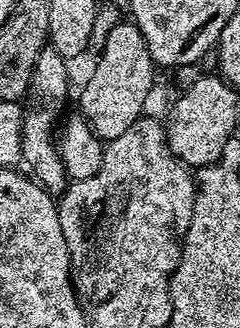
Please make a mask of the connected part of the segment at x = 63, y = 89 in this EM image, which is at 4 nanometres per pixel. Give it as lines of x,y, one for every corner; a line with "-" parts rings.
50,46
41,48
32,71
32,83
30,85
32,105
26,108
20,122
20,154
23,163
28,163
29,169
27,168
27,171
34,177
36,183
41,188
45,188
53,198
59,197
70,183
68,171
64,169
64,163
60,160
58,147
58,121
61,119
60,111
64,108
64,99
68,96
68,68
70,68
69,61
65,60
62,54
58,54
58,50
54,50

